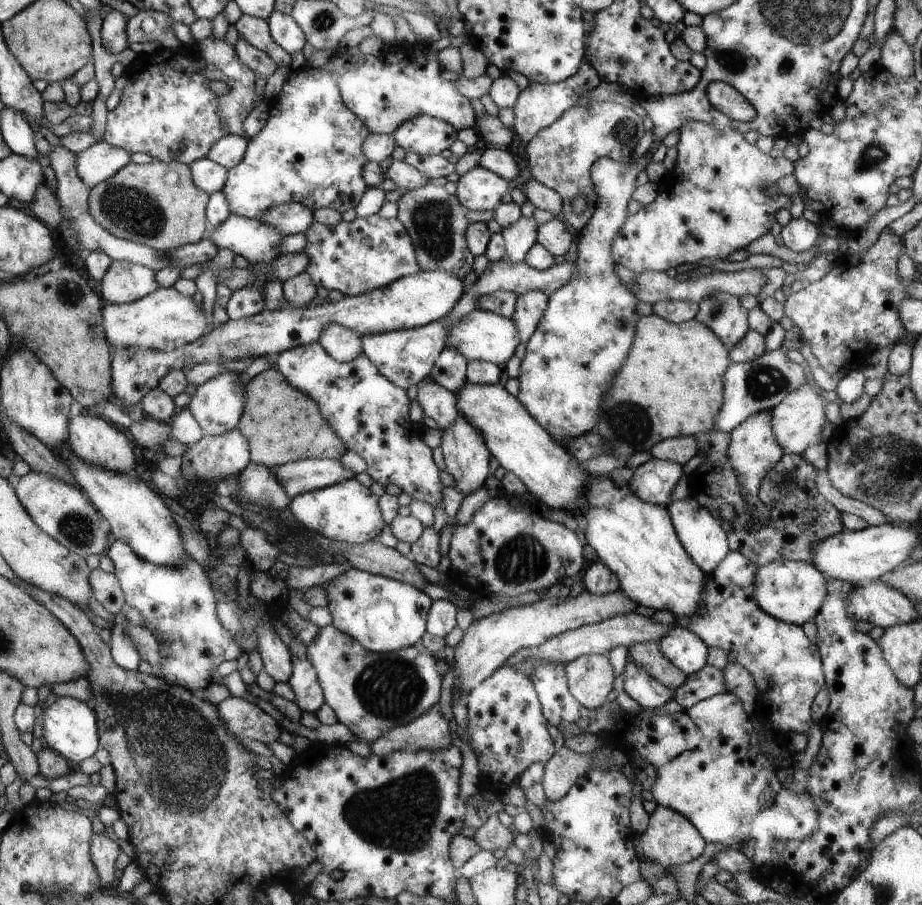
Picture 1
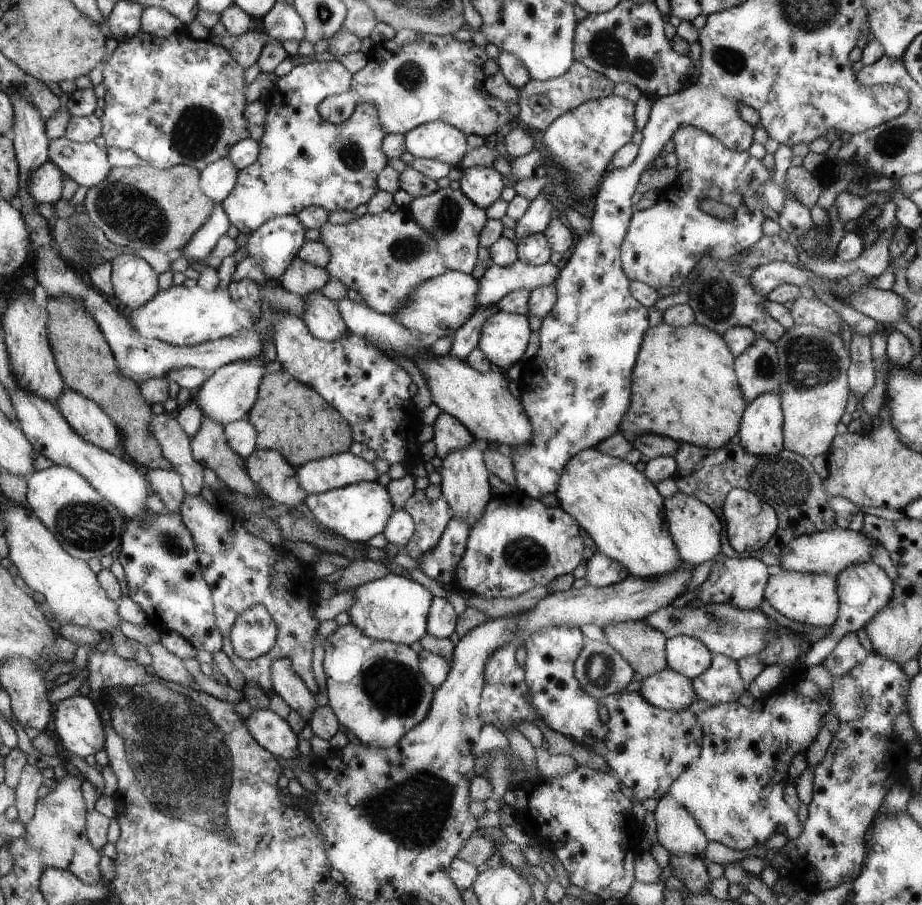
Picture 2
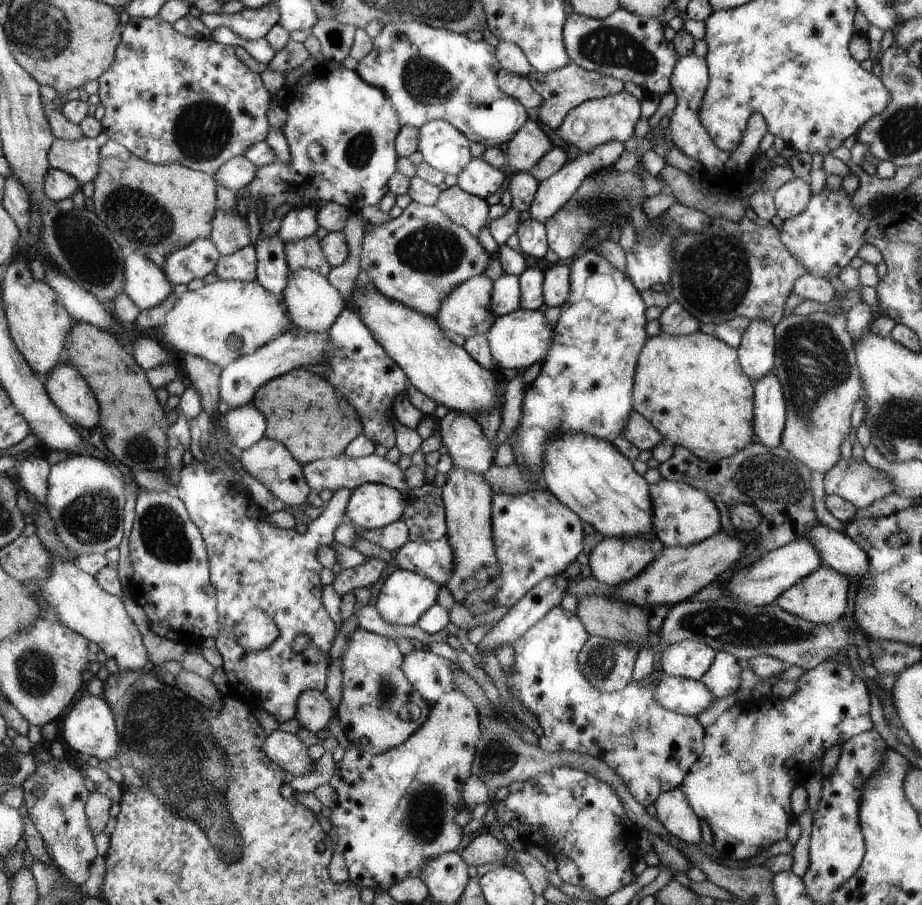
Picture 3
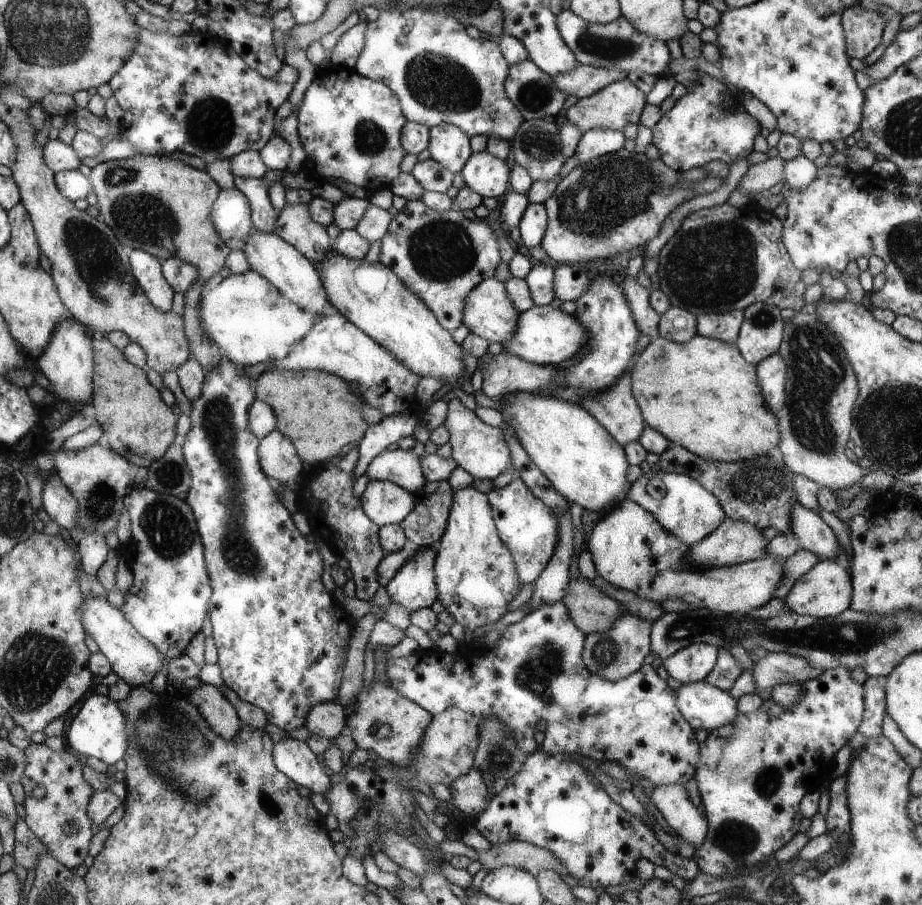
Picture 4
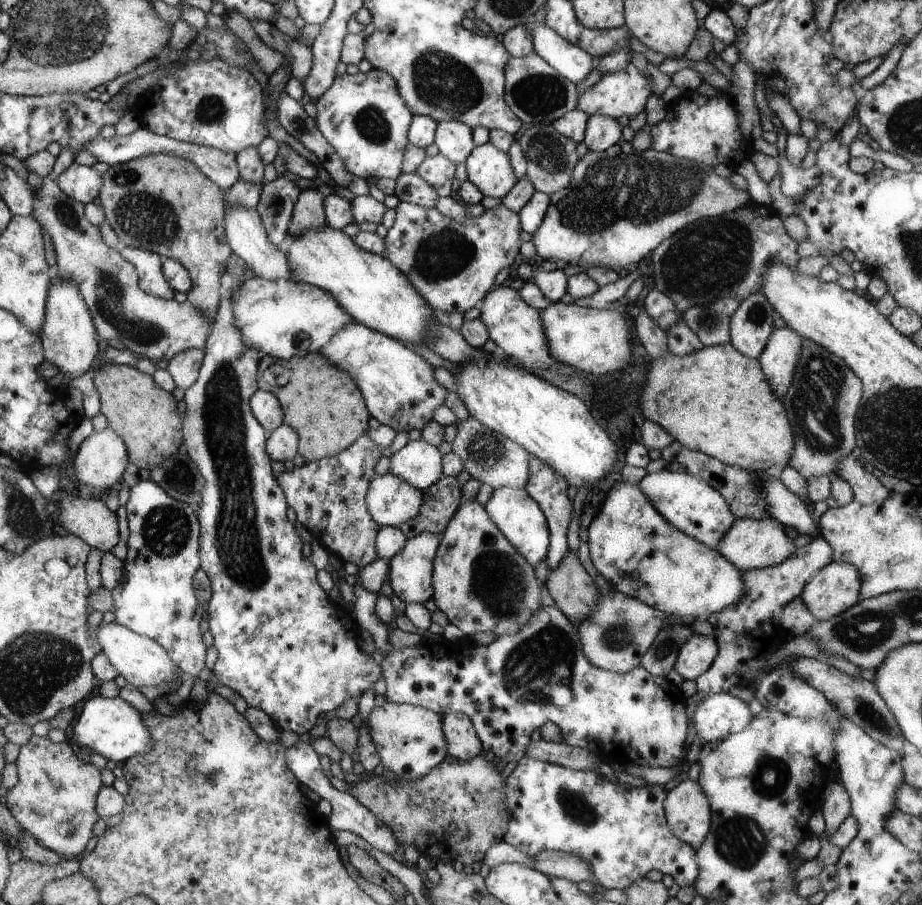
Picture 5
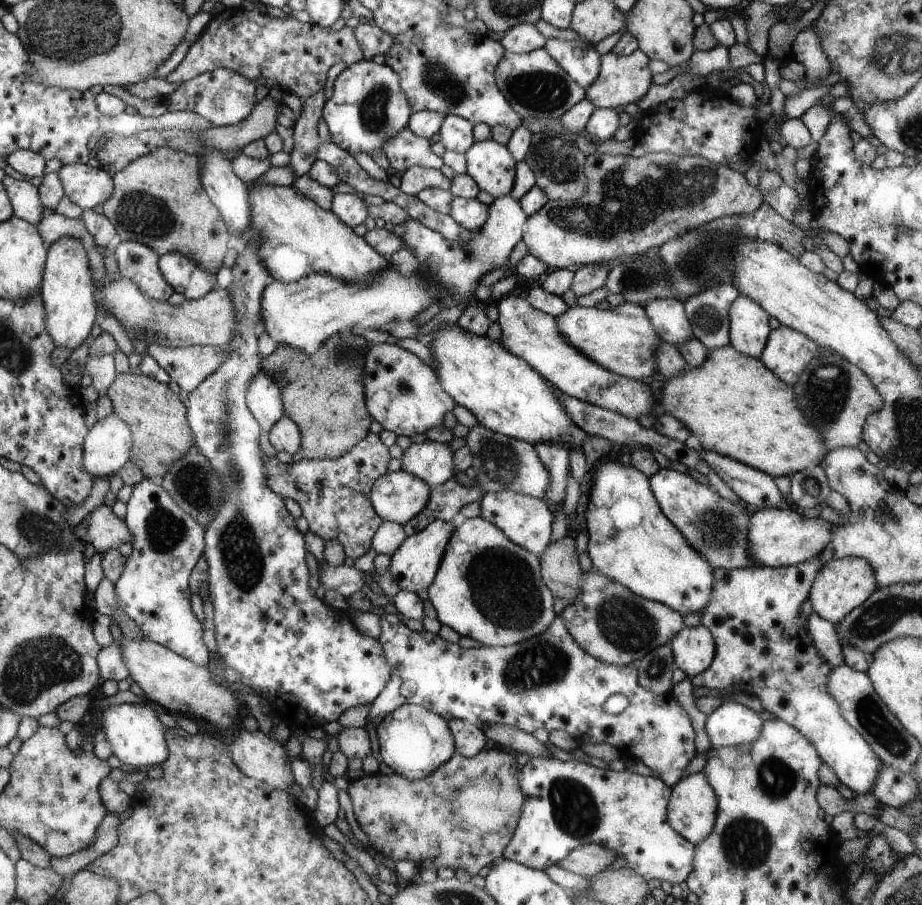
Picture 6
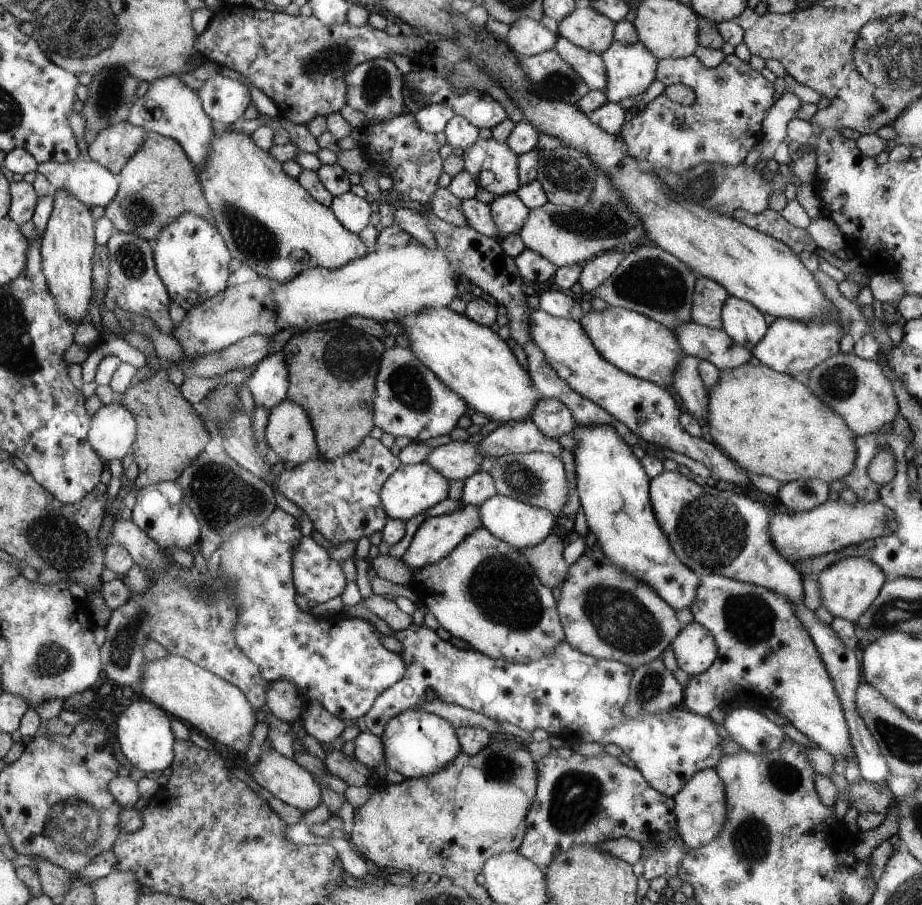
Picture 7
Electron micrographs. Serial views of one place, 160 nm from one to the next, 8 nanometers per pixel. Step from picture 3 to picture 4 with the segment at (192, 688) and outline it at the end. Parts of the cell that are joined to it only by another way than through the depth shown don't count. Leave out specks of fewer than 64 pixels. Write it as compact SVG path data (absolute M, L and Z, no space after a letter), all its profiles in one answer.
M203 684L198 689L190 690L191 699L201 715L205 717L212 730L227 741L235 739L243 723L237 715L235 706L226 699L215 686Z

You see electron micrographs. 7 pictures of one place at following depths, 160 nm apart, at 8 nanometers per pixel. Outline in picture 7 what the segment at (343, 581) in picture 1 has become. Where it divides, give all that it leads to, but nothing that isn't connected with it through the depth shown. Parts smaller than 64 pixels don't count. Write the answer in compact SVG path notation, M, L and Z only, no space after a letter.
M460 501L460 506L449 514L426 517L414 533L413 539L401 560L406 562L413 572L416 569L428 567L448 556L464 539L482 526L480 508Z

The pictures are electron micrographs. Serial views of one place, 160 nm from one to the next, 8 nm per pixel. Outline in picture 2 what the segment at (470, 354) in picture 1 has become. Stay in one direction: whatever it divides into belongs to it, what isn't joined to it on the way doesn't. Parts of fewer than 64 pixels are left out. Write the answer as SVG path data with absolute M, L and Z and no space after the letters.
M500 310L482 327L477 347L503 372L522 360L532 332L527 316Z

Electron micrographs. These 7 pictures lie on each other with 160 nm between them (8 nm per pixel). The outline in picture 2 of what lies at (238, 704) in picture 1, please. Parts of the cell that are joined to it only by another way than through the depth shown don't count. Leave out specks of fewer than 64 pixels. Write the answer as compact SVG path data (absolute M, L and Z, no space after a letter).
M254 709L253 714L246 719L248 730L252 735L274 756L278 758L285 758L290 761L291 759L300 759L302 754L298 751L298 735L290 728L286 719L282 719L276 715L271 709Z

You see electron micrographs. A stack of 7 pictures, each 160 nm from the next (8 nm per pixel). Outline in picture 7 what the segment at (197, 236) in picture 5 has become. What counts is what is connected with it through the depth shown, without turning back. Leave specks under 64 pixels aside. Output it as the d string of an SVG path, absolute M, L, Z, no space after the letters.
M148 131L140 148L118 174L121 176L120 190L105 208L105 216L114 223L116 231L135 234L154 243L166 226L186 213L197 214L216 224L196 166L173 137Z

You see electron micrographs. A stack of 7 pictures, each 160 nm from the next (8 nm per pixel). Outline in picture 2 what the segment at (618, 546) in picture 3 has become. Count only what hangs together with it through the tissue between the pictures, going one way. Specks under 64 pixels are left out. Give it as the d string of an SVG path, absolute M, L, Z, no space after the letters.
M600 552L593 555L585 566L587 570L585 579L589 585L595 587L616 584L629 575L626 567L623 567L617 560Z

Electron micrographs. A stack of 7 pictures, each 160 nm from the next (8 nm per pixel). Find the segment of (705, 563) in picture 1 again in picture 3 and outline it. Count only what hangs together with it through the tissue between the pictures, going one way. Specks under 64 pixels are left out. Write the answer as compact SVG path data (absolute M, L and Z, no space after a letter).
M660 479L649 484L649 491L653 508L653 529L666 547L690 546L710 538L721 529L718 507L703 490L685 482Z

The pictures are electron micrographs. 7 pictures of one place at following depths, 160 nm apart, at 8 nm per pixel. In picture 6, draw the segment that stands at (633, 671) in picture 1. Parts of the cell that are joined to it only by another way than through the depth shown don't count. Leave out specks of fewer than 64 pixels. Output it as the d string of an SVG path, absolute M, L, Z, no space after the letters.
M724 700L717 710L707 716L706 732L712 747L735 747L758 740L763 724L760 715L752 709L734 700Z

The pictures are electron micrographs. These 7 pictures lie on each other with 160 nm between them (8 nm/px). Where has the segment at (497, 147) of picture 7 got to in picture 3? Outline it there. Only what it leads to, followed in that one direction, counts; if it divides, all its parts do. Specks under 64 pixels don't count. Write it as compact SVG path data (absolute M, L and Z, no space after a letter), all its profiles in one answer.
M473 157L464 171L457 174L457 185L471 195L486 199L498 192L506 180L502 170L482 157Z

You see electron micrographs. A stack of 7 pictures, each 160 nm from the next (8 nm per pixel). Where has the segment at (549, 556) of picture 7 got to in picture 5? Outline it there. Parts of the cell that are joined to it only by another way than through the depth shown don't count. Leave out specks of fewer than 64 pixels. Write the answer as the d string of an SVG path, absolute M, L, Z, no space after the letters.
M576 550L568 551L556 568L549 571L545 586L556 606L575 625L588 618L600 596Z

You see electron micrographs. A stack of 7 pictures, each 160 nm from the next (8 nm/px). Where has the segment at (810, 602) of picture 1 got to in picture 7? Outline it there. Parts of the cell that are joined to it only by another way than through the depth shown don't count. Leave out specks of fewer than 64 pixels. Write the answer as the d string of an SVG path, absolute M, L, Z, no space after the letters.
M849 556L830 565L815 578L820 585L822 604L834 617L856 624L857 620L871 607L880 594L882 585L888 581L885 572L866 557Z

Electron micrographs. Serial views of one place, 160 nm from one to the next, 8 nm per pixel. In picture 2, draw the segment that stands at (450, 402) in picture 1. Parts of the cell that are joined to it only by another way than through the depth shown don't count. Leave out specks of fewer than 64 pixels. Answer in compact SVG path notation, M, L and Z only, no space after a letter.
M441 412L433 424L433 430L436 456L441 459L453 455L454 450L460 453L466 447L478 444L473 433L450 413Z

